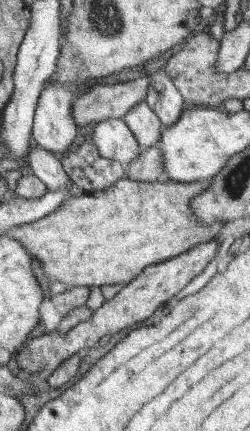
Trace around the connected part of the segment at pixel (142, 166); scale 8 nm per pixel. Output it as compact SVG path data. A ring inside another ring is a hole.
M157 144L143 148L140 156L129 163L129 179L135 181L159 181L164 178L165 171L163 152Z

